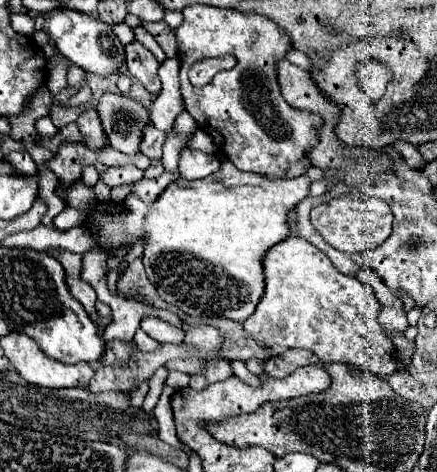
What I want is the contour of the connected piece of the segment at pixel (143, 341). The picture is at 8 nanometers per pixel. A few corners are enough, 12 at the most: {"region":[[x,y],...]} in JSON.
{"region":[[141,328],[135,334],[135,344],[153,352],[161,344],[149,338]]}

